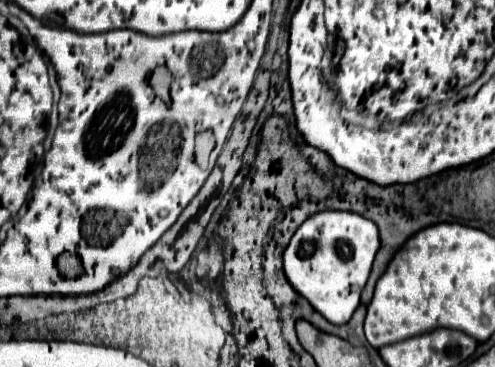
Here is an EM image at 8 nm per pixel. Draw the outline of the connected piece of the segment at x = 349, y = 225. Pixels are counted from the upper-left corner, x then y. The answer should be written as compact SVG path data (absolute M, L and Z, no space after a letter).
M322 210L312 214L292 236L284 250L284 272L292 288L328 322L346 324L360 306L360 292L366 286L378 248L380 238L374 222L356 212Z

